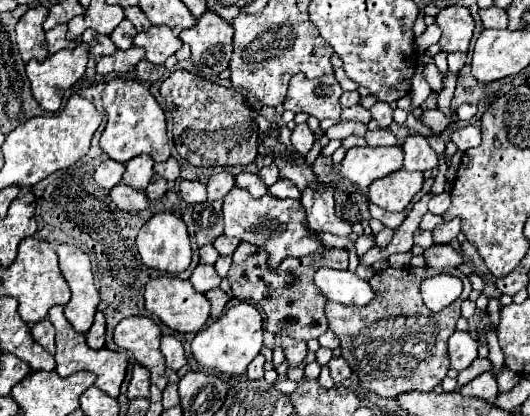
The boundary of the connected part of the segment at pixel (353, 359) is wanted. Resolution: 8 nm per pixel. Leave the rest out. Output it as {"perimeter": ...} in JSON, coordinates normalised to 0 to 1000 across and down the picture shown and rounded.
{"perimeter":[[[809,639],[794,649],[726,644],[711,654],[696,673],[708,716],[692,736],[647,736],[640,726],[613,731],[621,788],[643,817],[643,856],[677,904],[685,933],[708,942],[719,957],[745,957],[757,942],[821,938],[821,928],[828,928],[843,904],[843,817],[858,798],[858,774],[870,760],[866,736],[885,716],[889,678],[862,644],[836,644],[836,654],[870,668],[874,702],[851,736],[836,740],[832,750],[813,750],[791,712],[794,673],[825,659]]]}

